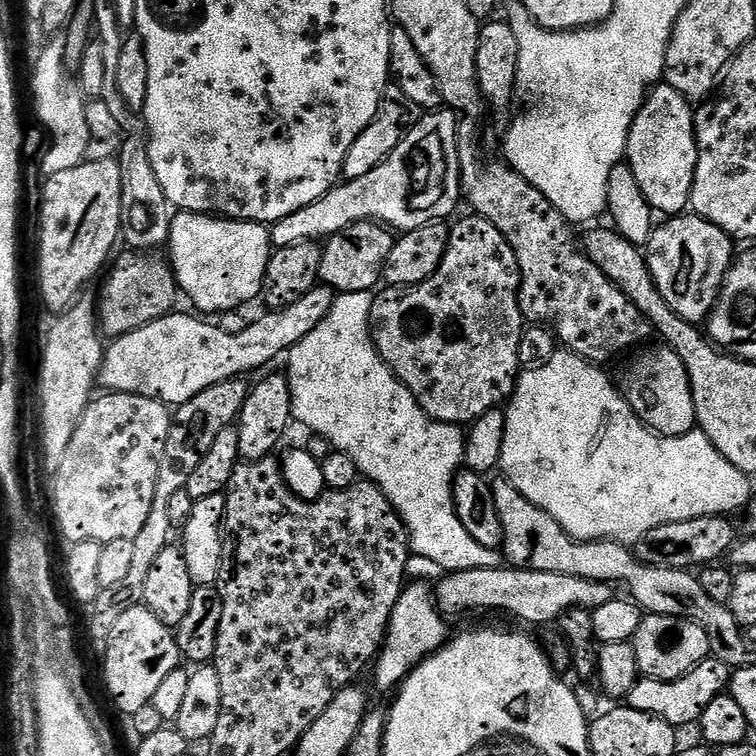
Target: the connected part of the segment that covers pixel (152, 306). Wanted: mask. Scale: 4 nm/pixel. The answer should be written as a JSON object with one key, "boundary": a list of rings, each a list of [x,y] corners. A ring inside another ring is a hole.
{"boundary":[[[124,250],[120,257],[115,257],[117,268],[103,277],[104,285],[100,288],[100,316],[98,324],[102,329],[103,335],[108,338],[124,336],[127,332],[138,330],[158,318],[167,316],[169,312],[177,307],[176,296],[178,297],[178,285],[176,276],[172,272],[167,259],[159,260],[159,255],[145,254],[140,250]]]}

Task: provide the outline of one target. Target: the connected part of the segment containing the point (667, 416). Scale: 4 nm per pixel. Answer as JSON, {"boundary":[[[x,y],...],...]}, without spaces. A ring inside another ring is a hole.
{"boundary":[[[659,347],[637,351],[637,356],[625,366],[620,380],[618,376],[618,387],[624,401],[632,407],[632,413],[645,428],[657,436],[684,436],[693,431],[696,424],[690,378],[686,374],[686,366],[682,366],[682,358],[678,358],[670,347]]]}

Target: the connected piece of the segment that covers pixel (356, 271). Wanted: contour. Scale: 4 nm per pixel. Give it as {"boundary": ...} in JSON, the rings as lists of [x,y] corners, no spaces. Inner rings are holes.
{"boundary":[[[370,220],[351,224],[346,230],[327,237],[323,245],[322,266],[318,277],[321,285],[337,293],[372,292],[381,283],[384,263],[390,254],[394,236],[385,225]],[[392,235],[392,236],[391,236]]]}

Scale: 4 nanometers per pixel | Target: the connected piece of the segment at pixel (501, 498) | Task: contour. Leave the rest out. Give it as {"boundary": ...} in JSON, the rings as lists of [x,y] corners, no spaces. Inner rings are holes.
{"boundary":[[[500,478],[494,484],[498,518],[504,527],[502,551],[504,559],[513,568],[529,568],[554,574],[566,574],[574,578],[598,580],[613,586],[622,583],[628,587],[627,595],[645,613],[654,616],[677,616],[692,620],[710,638],[711,655],[730,666],[747,666],[754,656],[748,649],[745,629],[734,618],[727,604],[714,602],[706,590],[702,590],[699,575],[683,568],[650,566],[637,560],[633,549],[613,539],[592,541],[573,540],[545,510],[534,506],[509,480]]]}

